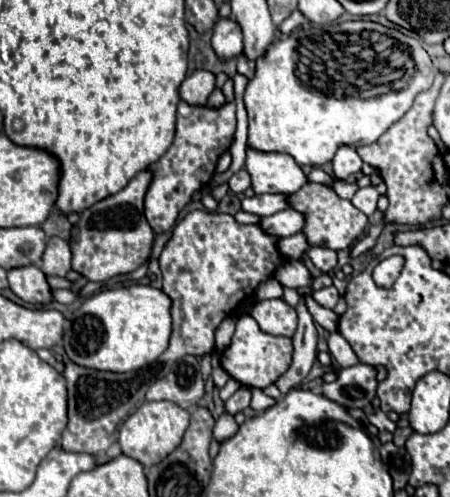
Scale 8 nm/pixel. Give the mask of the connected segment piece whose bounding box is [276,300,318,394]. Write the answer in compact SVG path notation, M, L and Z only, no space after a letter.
M300 300L298 308L298 330L292 336L292 346L294 346L294 354L292 354L292 364L290 368L276 380L276 386L282 394L286 394L288 390L296 388L302 378L310 372L314 360L316 360L316 328L314 328L314 320L310 316L310 312L304 306L304 300Z

